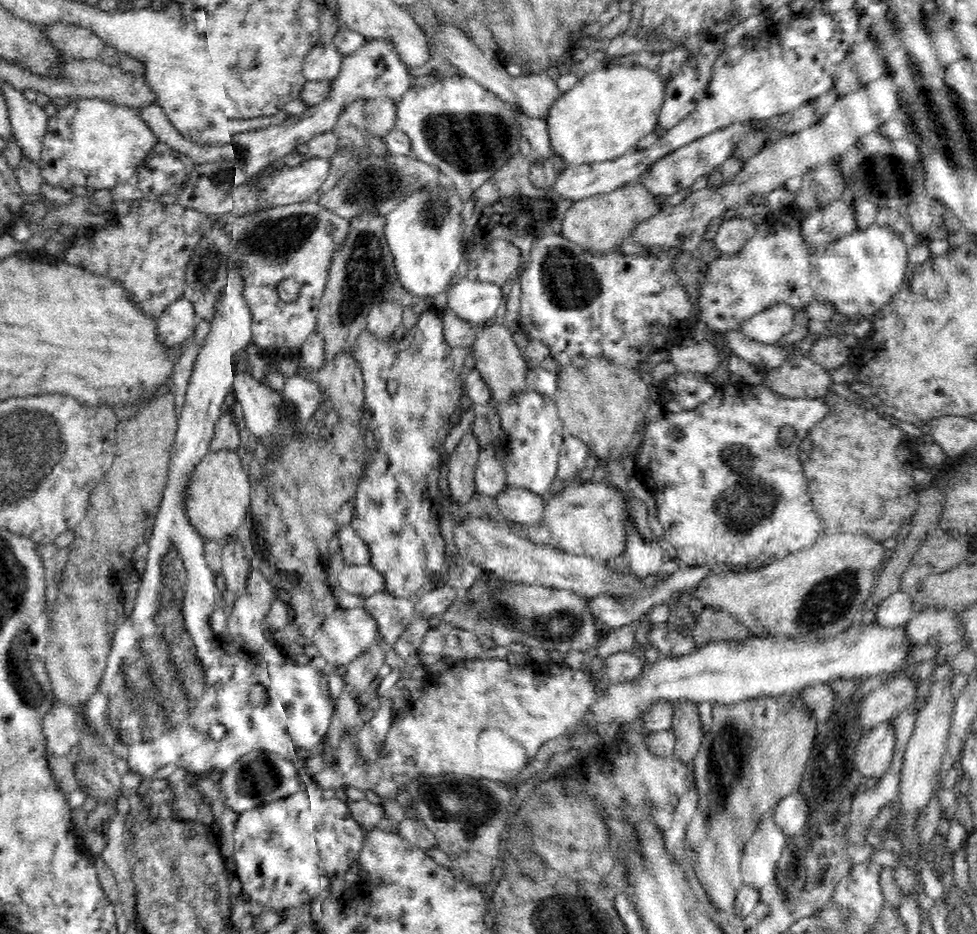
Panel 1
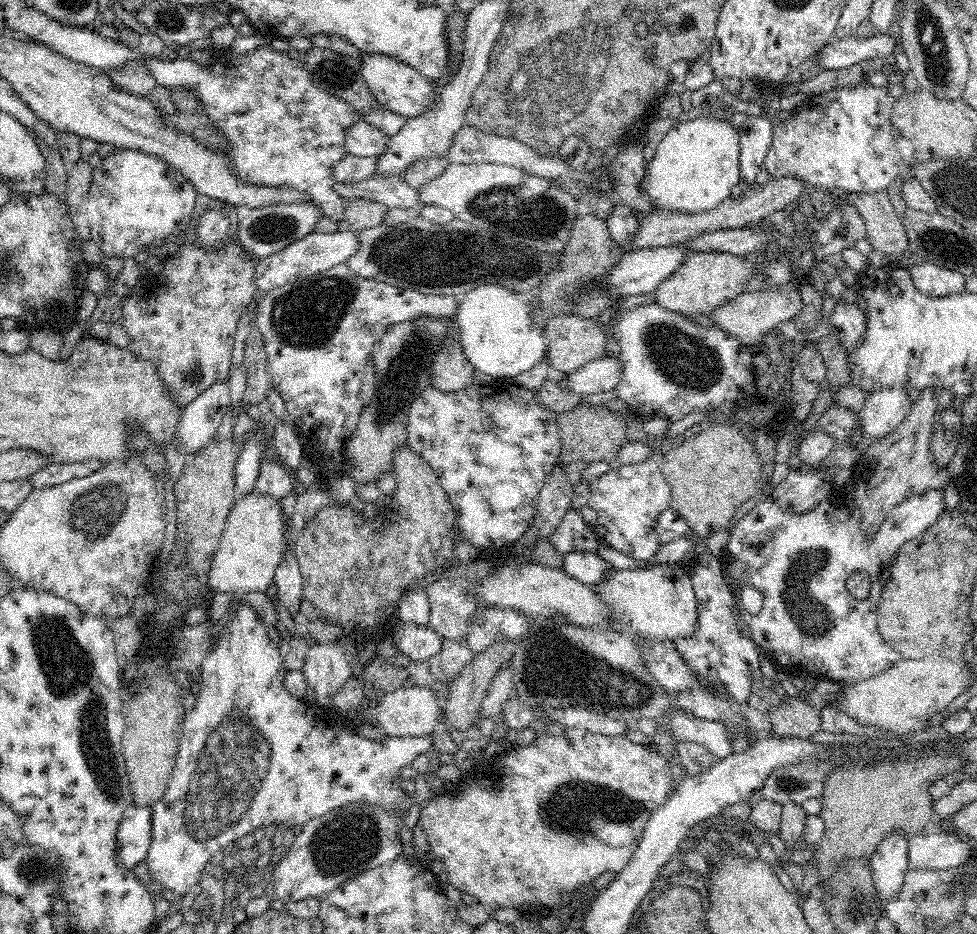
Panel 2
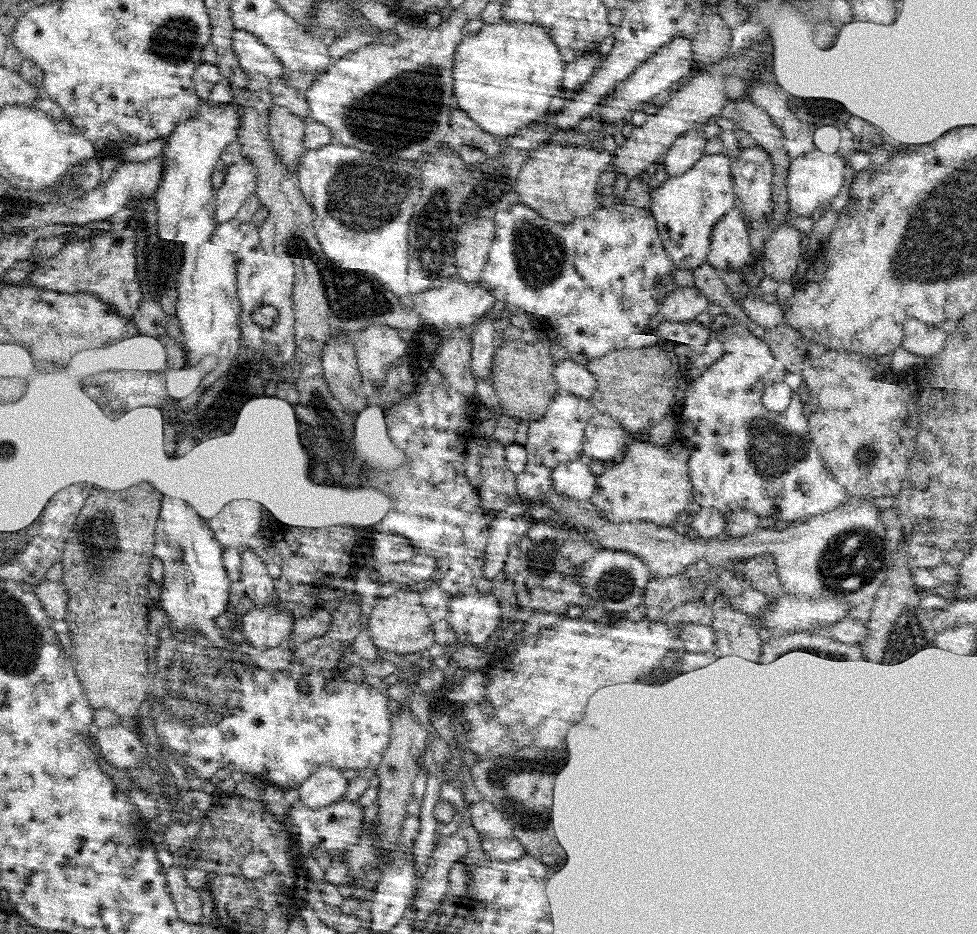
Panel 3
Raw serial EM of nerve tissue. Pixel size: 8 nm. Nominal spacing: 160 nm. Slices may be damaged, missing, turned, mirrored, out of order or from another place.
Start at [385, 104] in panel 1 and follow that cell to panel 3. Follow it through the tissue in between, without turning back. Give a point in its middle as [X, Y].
[287, 133]

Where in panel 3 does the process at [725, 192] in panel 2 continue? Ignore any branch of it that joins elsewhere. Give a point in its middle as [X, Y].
[505, 78]

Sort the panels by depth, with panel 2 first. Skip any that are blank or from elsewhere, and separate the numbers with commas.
2, 1, 3

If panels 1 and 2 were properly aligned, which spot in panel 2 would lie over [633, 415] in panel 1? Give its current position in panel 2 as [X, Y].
[737, 510]

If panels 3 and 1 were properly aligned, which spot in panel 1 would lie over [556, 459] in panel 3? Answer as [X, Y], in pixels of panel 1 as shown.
[522, 484]

